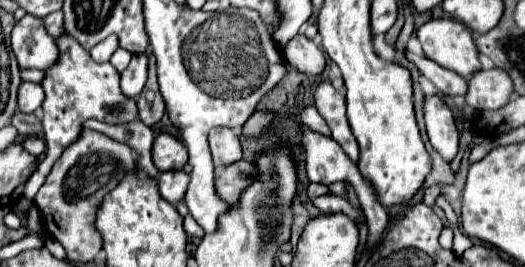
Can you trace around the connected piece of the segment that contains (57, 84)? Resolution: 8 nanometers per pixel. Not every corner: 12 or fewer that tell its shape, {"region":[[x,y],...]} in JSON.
{"region":[[68,34],[46,70],[46,166],[90,118],[128,124],[136,98]]}

